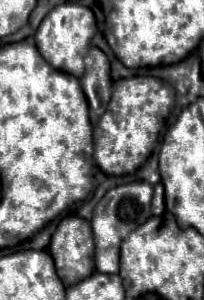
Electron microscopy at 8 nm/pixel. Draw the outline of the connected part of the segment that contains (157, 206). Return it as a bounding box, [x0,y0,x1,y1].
[152,182,164,216]

